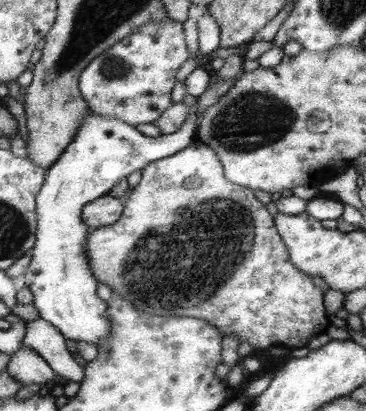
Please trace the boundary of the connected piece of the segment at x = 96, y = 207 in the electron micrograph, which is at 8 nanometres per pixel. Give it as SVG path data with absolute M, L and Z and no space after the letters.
M106 195L91 201L83 208L83 221L90 227L90 231L116 224L123 215L125 207L120 198Z

